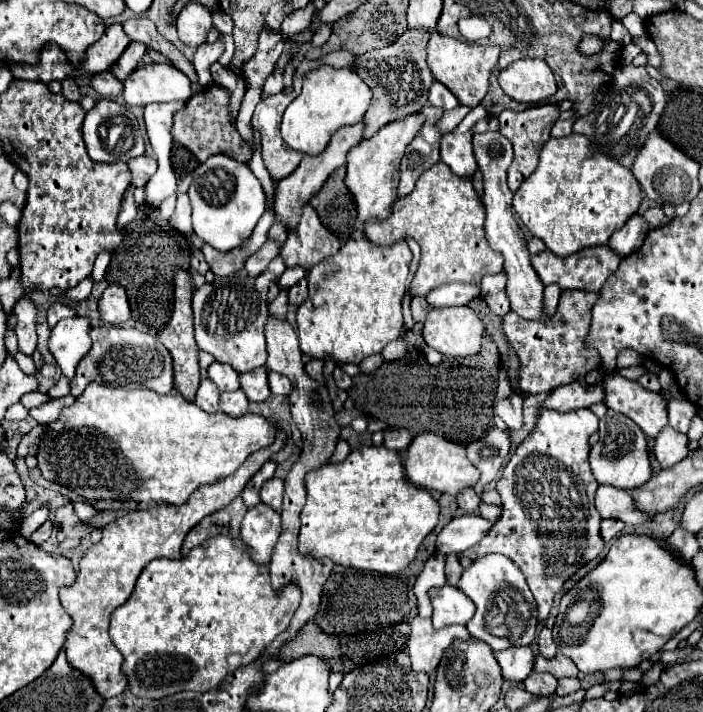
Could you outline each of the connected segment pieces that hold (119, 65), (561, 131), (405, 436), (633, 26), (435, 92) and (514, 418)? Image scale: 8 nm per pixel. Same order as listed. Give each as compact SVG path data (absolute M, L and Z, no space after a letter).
M135 41L129 43L129 47L123 51L123 55L111 65L111 71L115 73L115 77L123 81L139 65L139 61L143 59L145 51L147 51L145 43L135 43Z
M559 119L551 129L551 137L567 137L571 133L573 133L573 119Z
M388 427L384 431L383 443L385 447L395 451L401 451L409 446L412 436L403 428Z
M629 13L629 15L625 15L621 21L623 21L623 25L627 27L627 31L631 33L631 37L641 37L641 35L647 35L647 31L645 31L645 21L643 21L639 15Z
M433 81L431 83L431 91L429 91L429 105L435 105L435 107L441 107L441 109L453 109L453 107L457 107L459 105L459 101L457 101L457 97L447 89L447 87L443 87L443 83L439 83L439 81Z
M511 395L505 401L497 401L495 409L497 409L497 415L505 421L509 431L515 431L515 429L523 427L523 411L521 411L523 409L523 399L519 395Z

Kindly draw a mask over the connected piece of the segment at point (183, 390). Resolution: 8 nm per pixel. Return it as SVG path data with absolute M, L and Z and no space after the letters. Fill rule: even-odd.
M177 269L175 277L173 277L173 285L175 285L175 299L173 299L173 313L169 323L165 325L165 329L161 331L159 339L161 343L167 347L167 351L173 357L173 371L175 371L175 389L187 399L193 401L201 375L199 375L199 363L197 363L197 345L193 339L193 311L191 311L191 295L193 295L193 283L191 283L191 275L183 269Z

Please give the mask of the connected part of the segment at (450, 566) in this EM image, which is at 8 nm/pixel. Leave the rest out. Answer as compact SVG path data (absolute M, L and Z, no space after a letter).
M449 553L447 555L447 567L445 567L445 573L447 573L447 579L449 579L449 585L455 585L457 587L457 579L461 577L463 573L463 567L459 565L459 559L457 559L457 553Z

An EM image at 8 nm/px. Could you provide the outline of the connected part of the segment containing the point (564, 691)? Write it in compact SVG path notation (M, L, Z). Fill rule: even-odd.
M559 679L559 685L557 685L557 691L555 691L555 693L557 693L558 696L571 695L571 693L575 693L579 687L581 687L579 679Z

